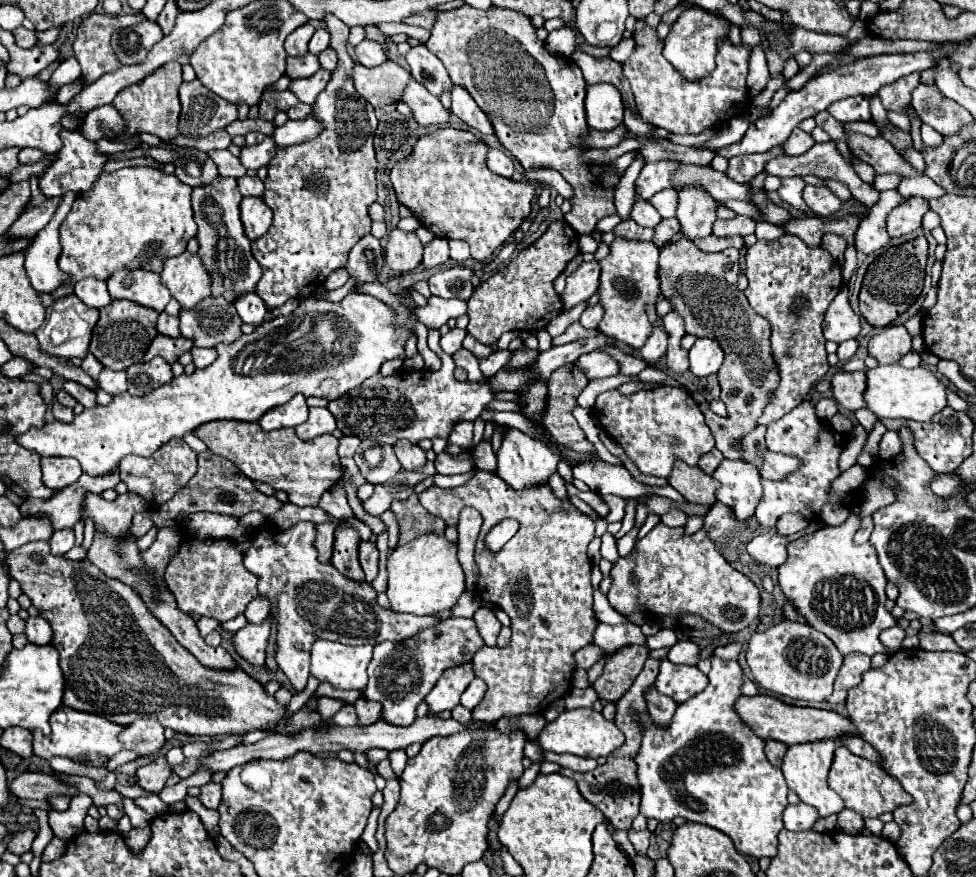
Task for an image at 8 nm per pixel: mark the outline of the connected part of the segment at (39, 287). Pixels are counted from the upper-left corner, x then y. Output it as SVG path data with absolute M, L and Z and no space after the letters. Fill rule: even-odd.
M64 193L58 205L58 211L50 219L50 223L30 241L28 249L24 249L26 273L30 277L32 287L40 293L50 293L68 279L58 267L58 255L60 255L58 227L68 215L74 199L76 199L76 193Z

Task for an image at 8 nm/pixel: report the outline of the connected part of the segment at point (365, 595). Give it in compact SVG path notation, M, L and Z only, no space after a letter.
M264 521L258 527L250 529L248 537L250 540L238 543L236 548L244 550L244 567L258 577L260 597L268 597L272 605L272 617L278 623L274 657L296 691L302 691L306 687L306 681L310 677L310 649L312 643L318 639L340 641L344 645L378 645L380 641L406 641L408 637L416 637L420 629L430 629L432 625L438 625L442 621L440 617L416 617L382 609L376 603L376 591L370 583L346 579L330 563L320 563L316 557L316 525L310 521L300 521L288 529L276 529L270 521Z

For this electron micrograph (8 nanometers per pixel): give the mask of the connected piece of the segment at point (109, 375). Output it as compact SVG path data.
M104 369L98 377L98 387L110 395L120 395L128 389L126 383L126 371L112 371L112 369Z

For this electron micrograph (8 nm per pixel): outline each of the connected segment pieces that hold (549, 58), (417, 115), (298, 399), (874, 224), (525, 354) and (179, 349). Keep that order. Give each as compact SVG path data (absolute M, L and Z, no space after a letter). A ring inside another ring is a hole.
M464 5L454 11L442 11L438 13L438 19L430 33L432 35L426 41L426 47L446 65L452 83L468 89L478 107L488 115L502 147L520 161L524 171L556 169L572 185L572 209L564 215L564 219L574 231L578 231L580 235L590 235L598 219L616 213L614 191L620 175L616 173L614 161L592 165L584 161L586 149L582 147L582 141L588 135L588 123L584 117L586 81L572 59L548 53L544 49L544 43L536 39L530 19L510 9L492 7L490 11L480 11Z
M412 81L406 91L402 93L402 97L398 101L404 101L410 105L414 119L418 125L444 125L448 123L452 111L446 109L440 99L432 93L428 93L428 89L424 89L424 85Z
M294 395L288 403L270 409L258 423L264 431L272 431L272 429L280 429L280 427L296 427L300 423L304 423L308 417L308 405L306 399L302 395Z
M882 191L876 205L870 207L870 213L862 219L856 231L856 249L862 253L874 253L876 249L888 243L886 217L900 203L902 195L898 191Z
M520 347L518 351L514 351L508 367L528 367L534 359L536 359L538 351L532 351L532 349L526 349L526 347Z
M158 335L152 341L152 345L148 347L148 351L146 351L142 361L154 359L154 357L162 357L168 363L176 363L180 359L180 355L188 353L192 347L194 347L194 343L190 339L186 339L186 337L172 339L172 337L166 337L166 335Z

